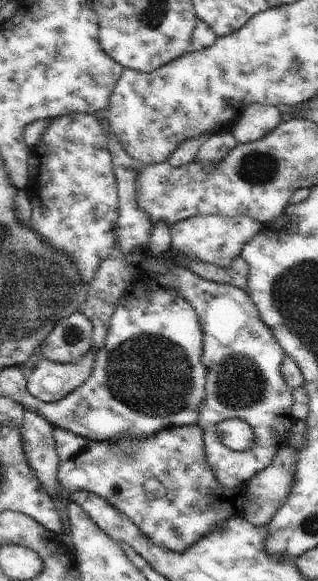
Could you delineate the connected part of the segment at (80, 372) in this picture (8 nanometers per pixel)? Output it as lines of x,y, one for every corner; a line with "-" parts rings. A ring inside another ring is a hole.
93,348
77,363
56,363
41,358
28,378
28,391
46,403
56,403
85,384
92,375
97,351

